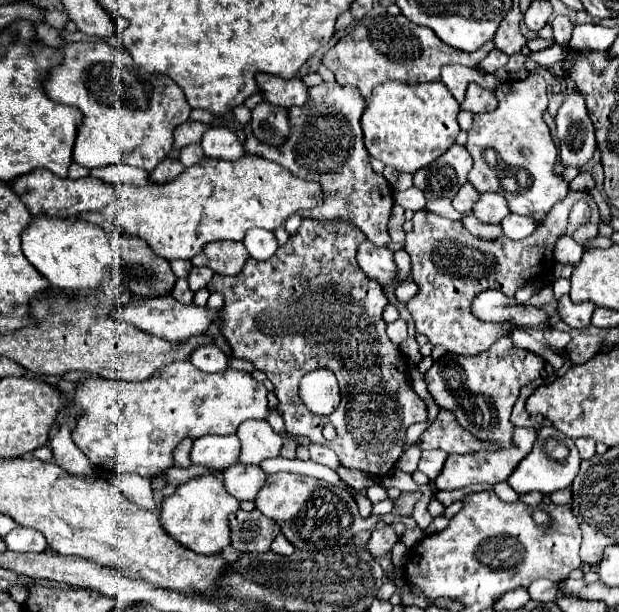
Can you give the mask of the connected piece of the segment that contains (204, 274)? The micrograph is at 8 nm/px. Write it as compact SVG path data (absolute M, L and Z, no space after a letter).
M193 267L187 277L191 291L199 291L201 287L207 287L211 277L213 277L213 271L209 267Z

